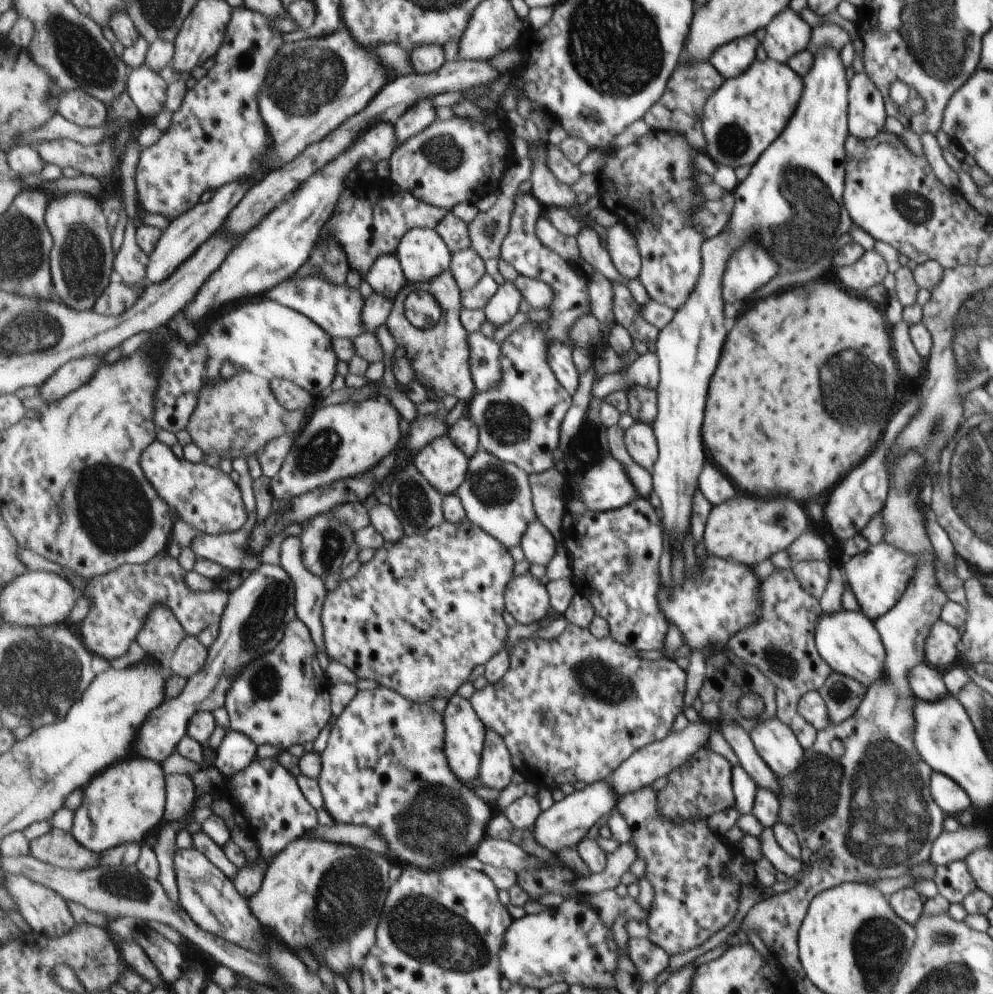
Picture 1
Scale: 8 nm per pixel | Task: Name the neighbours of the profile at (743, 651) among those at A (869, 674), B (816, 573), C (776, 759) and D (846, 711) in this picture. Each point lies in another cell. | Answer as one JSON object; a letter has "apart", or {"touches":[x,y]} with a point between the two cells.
{"A":{"touches":[817,648]},"B":{"touches":[800,583]},"C":{"touches":[791,730]},"D":{"touches":[824,681]}}

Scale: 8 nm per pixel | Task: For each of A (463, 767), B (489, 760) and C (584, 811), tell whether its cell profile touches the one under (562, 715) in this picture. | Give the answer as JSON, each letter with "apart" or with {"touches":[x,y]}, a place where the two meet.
{"A":{"touches":[478,714]},"B":{"touches":[506,745]},"C":{"touches":[596,781]}}

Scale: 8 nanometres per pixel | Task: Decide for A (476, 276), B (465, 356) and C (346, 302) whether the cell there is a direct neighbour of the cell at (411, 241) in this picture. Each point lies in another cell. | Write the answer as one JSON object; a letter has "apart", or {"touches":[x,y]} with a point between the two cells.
{"A":{"touches":[452,261]},"B":{"touches":[430,280]},"C":"apart"}

